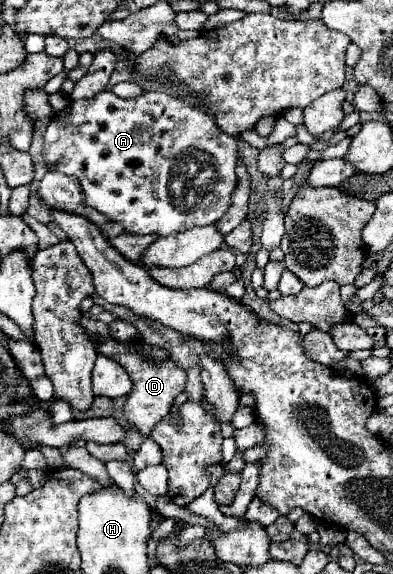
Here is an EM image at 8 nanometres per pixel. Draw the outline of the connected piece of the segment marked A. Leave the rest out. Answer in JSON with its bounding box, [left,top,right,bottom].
[42,90,236,236]

